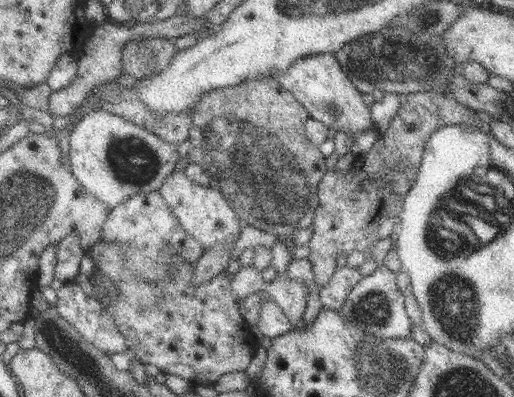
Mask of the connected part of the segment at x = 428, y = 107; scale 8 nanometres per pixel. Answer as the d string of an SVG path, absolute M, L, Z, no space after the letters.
M449 88L402 94L400 109L387 128L386 136L381 136L376 140L366 155L356 158L351 169L340 171L337 166L327 168L318 185L319 205L312 221L312 238L307 243L310 247L310 254L307 258L313 266L314 280L319 288L323 287L335 273L337 255L345 253L348 256L352 251L366 252L373 247L372 245L375 245L378 241L378 229L383 220L392 217L394 213L400 215L402 212L406 195L416 182L424 149L431 134L441 127L457 124L467 124L491 134L490 124L481 121L477 111L463 105Z

